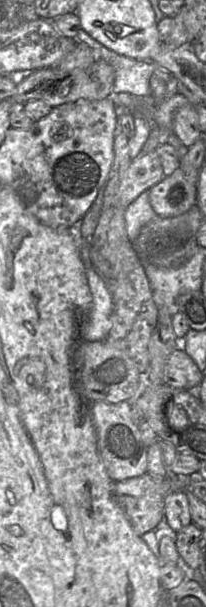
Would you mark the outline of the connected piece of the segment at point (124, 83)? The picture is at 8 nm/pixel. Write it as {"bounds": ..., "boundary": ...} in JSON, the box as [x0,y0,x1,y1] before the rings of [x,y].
{"bounds":[76,29,159,96],"boundary":[[[83,29],[76,39],[87,44],[94,52],[95,60],[102,60],[115,70],[113,93],[127,93],[134,96],[150,96],[150,78],[159,68],[156,64],[130,59],[112,52],[90,37]]]}

